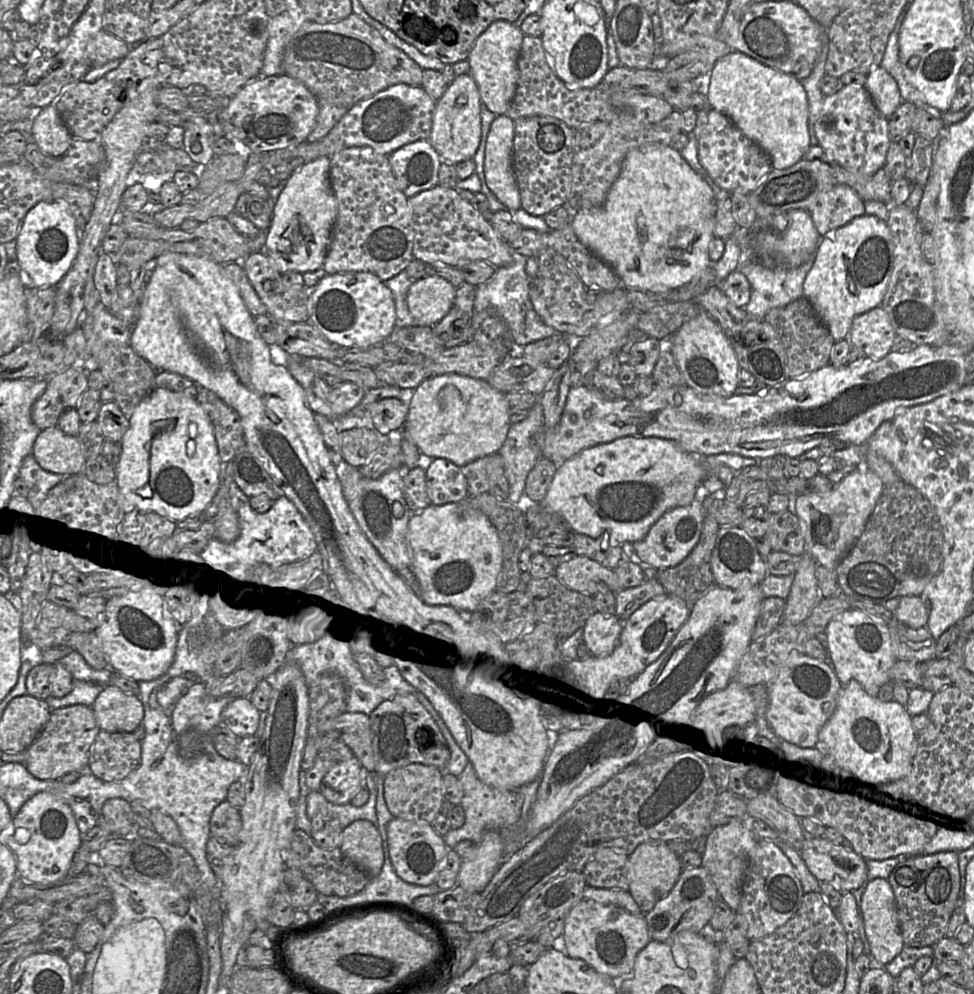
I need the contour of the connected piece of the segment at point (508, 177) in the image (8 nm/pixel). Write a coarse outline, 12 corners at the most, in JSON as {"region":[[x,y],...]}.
{"region":[[514,121],[492,122],[485,183],[509,211],[521,208],[513,164]]}

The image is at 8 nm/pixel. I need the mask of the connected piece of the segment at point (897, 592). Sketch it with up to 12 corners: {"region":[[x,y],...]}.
{"region":[[899,480],[835,569],[850,600],[920,596],[939,573],[931,503]]}

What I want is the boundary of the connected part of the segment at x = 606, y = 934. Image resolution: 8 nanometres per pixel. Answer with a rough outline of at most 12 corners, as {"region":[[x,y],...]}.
{"region":[[586,884],[566,916],[567,955],[612,978],[650,941],[628,890]]}

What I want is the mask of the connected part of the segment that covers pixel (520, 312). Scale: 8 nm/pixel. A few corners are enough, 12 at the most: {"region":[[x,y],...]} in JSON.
{"region":[[525,256],[476,287],[474,311],[494,309],[517,348],[557,331],[529,297]]}

